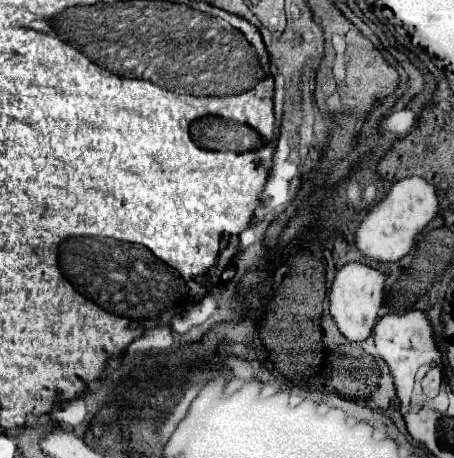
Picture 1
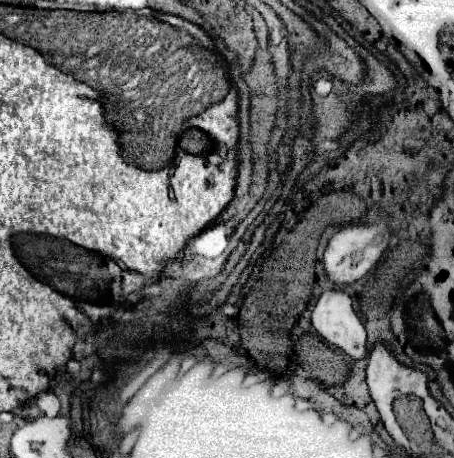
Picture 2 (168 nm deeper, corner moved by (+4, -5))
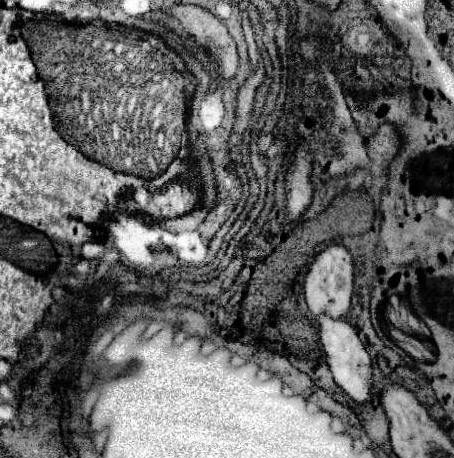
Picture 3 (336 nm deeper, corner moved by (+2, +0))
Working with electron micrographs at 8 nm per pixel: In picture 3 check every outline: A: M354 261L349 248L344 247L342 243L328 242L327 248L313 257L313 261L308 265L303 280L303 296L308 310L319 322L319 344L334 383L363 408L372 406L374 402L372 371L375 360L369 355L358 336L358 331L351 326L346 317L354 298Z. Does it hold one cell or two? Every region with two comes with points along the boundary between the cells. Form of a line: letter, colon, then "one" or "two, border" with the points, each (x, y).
A: two, border (345, 316), (332, 318), (323, 314), (316, 318)

